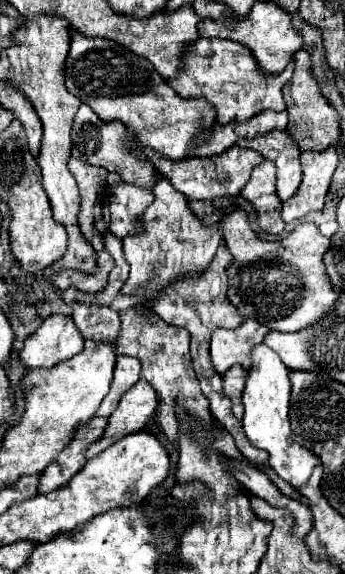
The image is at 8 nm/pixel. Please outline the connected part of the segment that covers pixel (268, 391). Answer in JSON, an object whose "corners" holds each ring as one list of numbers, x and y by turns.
{"corners":[[265,344,253,346,251,368,247,372,247,382,243,390,243,406,245,406,245,416,241,420,243,430,255,448,269,452,269,464,279,474,279,478,283,478,291,486,301,486,301,482,307,482,313,468,319,464,319,458,291,438,289,394,291,394,289,370,283,366,281,358]]}

